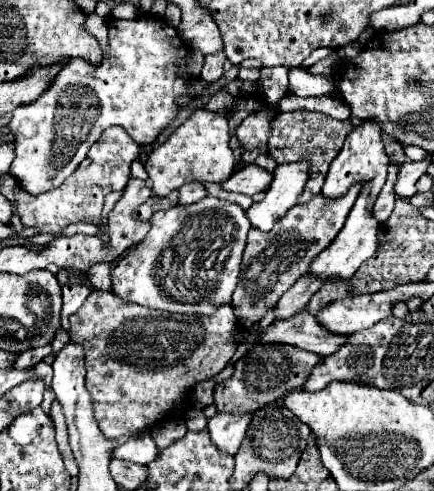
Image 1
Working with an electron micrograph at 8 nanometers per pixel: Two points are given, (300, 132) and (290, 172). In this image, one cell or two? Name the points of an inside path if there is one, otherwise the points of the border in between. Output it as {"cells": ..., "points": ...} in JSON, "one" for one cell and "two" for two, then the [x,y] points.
{"cells":"two","points":[[278,165],[301,162],[302,160],[310,162],[309,182],[305,185],[305,190],[301,197],[299,197],[298,204]]}

